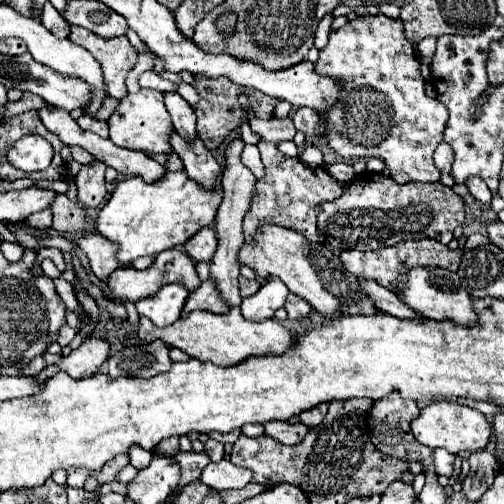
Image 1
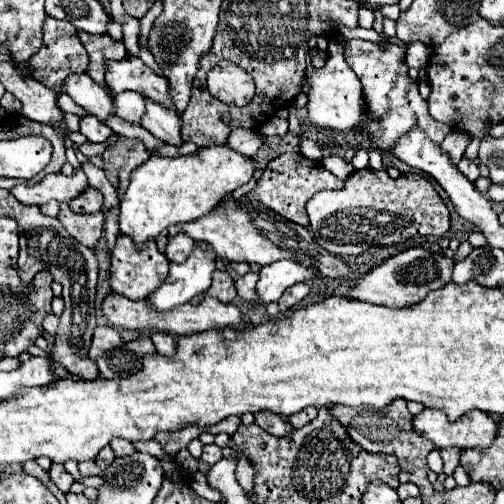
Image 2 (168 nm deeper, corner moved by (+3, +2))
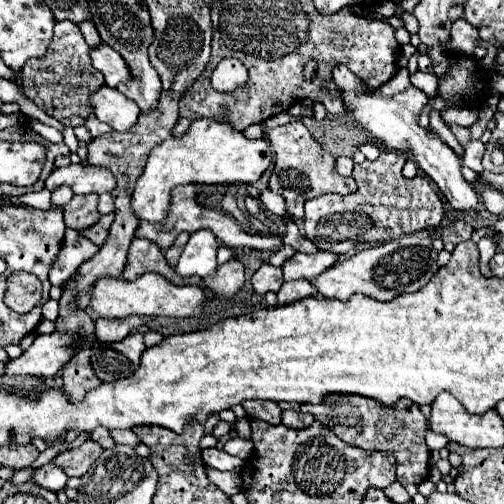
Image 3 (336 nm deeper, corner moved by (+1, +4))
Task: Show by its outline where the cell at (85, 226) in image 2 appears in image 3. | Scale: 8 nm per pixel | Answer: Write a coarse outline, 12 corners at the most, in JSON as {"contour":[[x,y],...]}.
{"contour":[[113,214],[99,218],[93,228],[79,232],[93,244],[103,244],[113,222]]}

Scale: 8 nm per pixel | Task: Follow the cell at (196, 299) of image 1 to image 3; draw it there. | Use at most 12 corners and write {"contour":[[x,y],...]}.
{"contour":[[239,260],[221,264],[205,286],[221,298],[233,298],[245,284]]}

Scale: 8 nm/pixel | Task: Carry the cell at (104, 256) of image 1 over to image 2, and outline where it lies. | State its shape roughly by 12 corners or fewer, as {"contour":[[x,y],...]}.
{"contour":[[117,238],[109,282],[133,300],[169,276],[153,240],[137,248]]}

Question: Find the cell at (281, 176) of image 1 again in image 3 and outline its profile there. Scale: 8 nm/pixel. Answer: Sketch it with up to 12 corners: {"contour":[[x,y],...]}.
{"contour":[[301,120],[267,130],[269,190],[291,220],[305,200],[357,190]]}

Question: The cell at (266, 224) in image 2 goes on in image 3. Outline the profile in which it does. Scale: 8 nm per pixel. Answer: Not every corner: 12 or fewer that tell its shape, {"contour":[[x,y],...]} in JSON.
{"contour":[[241,184],[179,186],[165,224],[139,236],[167,250],[211,230],[229,248],[283,246],[287,218]]}

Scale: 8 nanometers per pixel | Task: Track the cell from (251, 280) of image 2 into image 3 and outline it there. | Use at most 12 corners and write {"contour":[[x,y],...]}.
{"contour":[[263,264],[251,278],[257,294],[279,292],[281,268]]}

